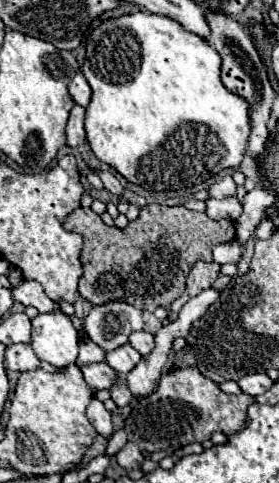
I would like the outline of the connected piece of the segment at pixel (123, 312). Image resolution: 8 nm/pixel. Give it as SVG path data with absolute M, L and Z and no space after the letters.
M121 301L93 307L85 317L87 337L97 343L105 353L125 345L129 341L129 335L141 329L141 311Z

